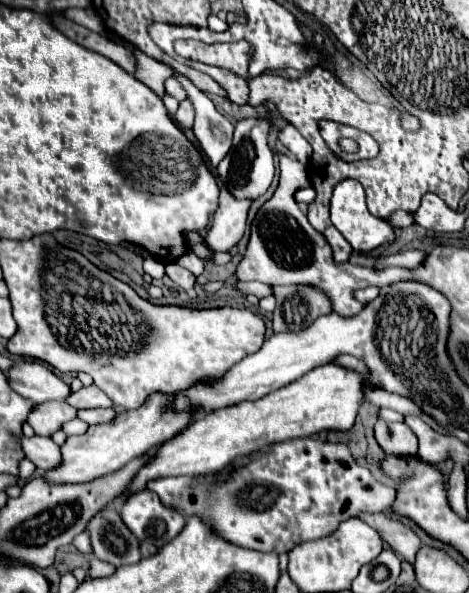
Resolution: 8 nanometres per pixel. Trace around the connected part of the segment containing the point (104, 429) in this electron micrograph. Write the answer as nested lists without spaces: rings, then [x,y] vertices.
[[[151,395],[139,409],[123,411],[113,421],[91,425],[87,433],[77,437],[67,437],[67,441],[61,447],[61,463],[49,471],[45,471],[41,477],[47,483],[89,483],[93,479],[105,477],[109,473],[115,473],[123,469],[129,461],[143,457],[153,447],[165,443],[177,431],[181,431],[193,417],[193,413],[175,415],[173,411],[163,411],[163,407],[169,403],[169,395]]]

